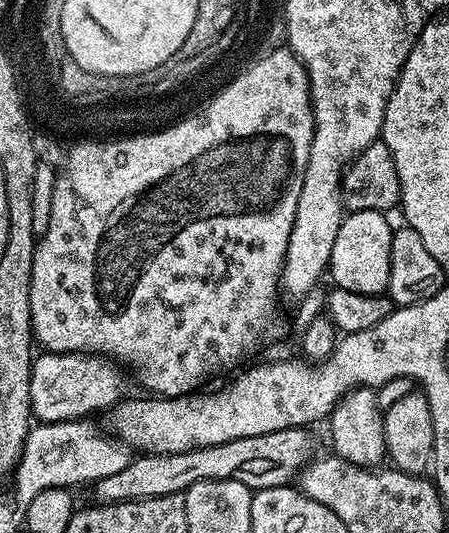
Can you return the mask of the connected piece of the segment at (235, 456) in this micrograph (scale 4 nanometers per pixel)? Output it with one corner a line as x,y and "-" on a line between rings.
307,428
273,430
273,434
237,438
237,442
221,442
221,446
205,446
179,454
139,454
127,463
125,470
94,481
94,499
100,504
120,504
126,500
183,494
198,480
236,480
252,490
282,488
290,485
316,455
315,440
309,433

